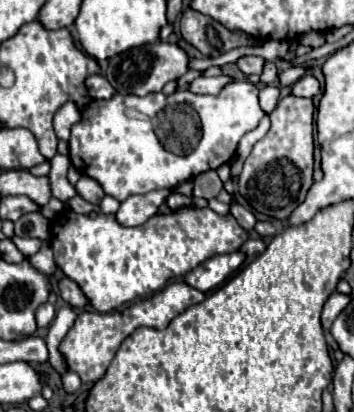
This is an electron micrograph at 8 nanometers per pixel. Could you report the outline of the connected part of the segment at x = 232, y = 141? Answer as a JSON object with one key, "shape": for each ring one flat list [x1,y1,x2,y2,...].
{"shape":[[238,80,220,90,216,96,198,96,188,92,188,106,198,114,202,130,198,134,180,136,180,154,162,146,154,132,158,112,168,104,162,92,140,96,122,96,110,100,92,100,82,110,82,120,72,126,70,162,80,174,100,182,108,196,126,200,132,194,146,194,160,188,176,188,184,180,192,180,206,170,216,170,230,162,236,154,240,138,254,130,264,112,258,106,258,88,248,80]]}

